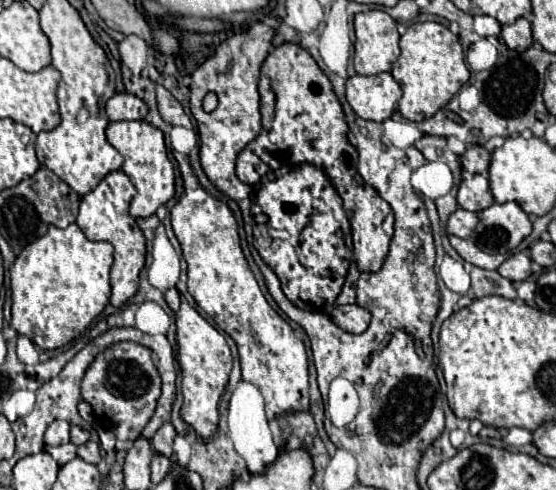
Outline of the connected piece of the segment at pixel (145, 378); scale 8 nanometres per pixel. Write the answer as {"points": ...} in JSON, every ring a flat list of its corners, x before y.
{"points":[[123,341,101,351,85,371,81,381,81,399,93,409,95,423,115,433,119,441,135,441,155,413,161,395,161,377,153,363,149,347]]}

